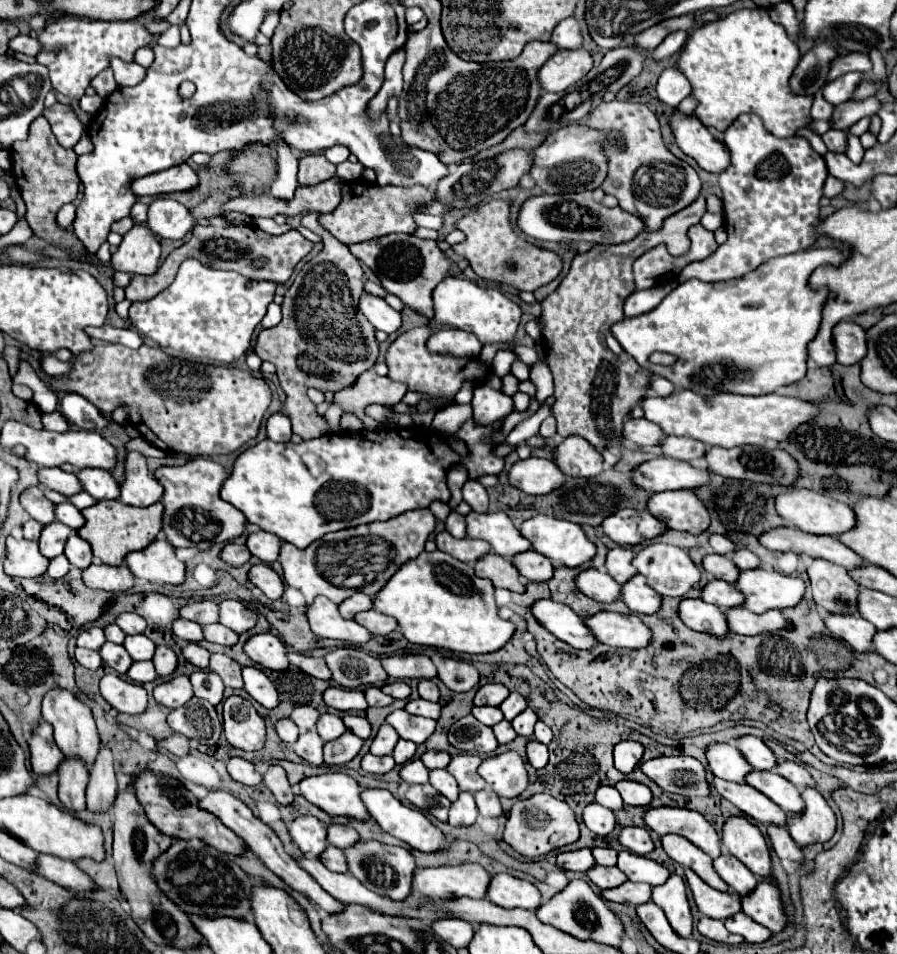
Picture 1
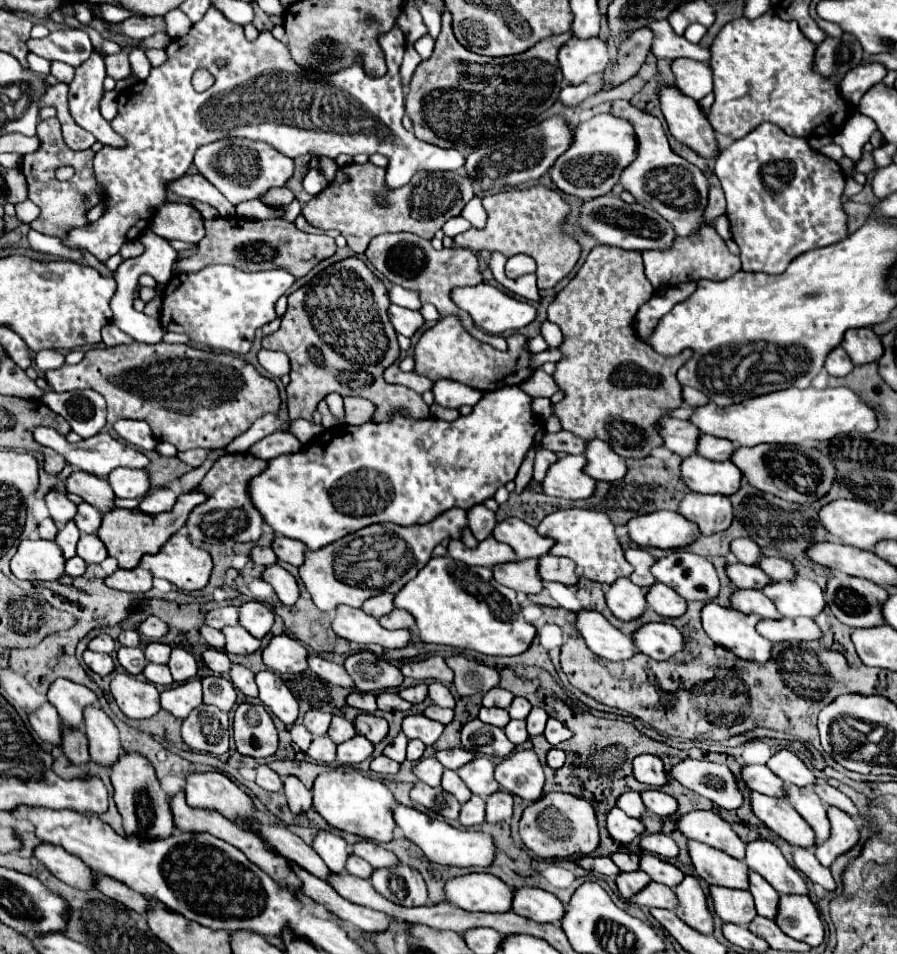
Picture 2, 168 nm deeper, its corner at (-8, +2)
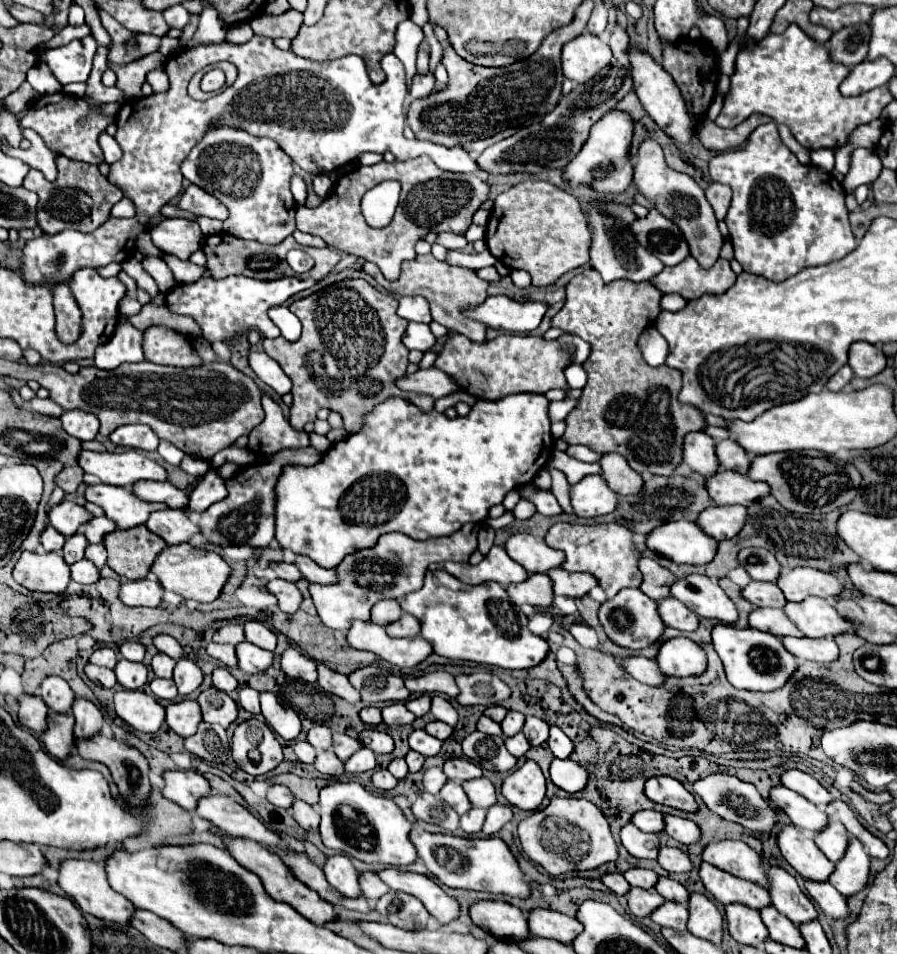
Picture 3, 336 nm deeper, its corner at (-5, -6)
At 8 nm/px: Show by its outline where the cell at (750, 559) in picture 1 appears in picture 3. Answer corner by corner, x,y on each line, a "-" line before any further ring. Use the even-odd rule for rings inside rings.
786,568
782,570
776,584
790,602
800,602
806,600
808,596
836,598
844,590
844,586
838,582
836,576
814,568
794,568
794,570

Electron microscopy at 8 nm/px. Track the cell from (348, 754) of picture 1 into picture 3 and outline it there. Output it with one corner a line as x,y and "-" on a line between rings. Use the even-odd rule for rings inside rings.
360,748
352,758
348,758
344,762
346,766
346,772
352,772
352,774
360,774
360,772
366,772
366,770
372,770
376,766
376,756
372,754
370,748

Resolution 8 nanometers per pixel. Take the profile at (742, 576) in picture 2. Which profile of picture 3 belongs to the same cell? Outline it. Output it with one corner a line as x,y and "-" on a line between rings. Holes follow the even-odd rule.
750,582
742,596
760,608
782,608
786,604
782,590
774,582

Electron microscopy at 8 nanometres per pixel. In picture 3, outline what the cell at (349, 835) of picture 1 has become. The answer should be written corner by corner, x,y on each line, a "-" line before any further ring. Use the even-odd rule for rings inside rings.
384,868
378,872
378,876
398,892
408,892
410,896
418,898
424,908
440,922
440,924
450,924
460,916
460,904
458,900
450,898
438,884
436,880
424,876
424,874
414,874
414,872
402,872
398,868

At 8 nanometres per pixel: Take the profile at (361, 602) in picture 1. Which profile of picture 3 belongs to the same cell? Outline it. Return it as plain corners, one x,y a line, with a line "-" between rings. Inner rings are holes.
380,600
372,606
372,622
380,626
388,626
402,616
402,608
398,600

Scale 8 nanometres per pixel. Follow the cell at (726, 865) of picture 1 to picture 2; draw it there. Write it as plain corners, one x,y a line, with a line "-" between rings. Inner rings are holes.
749,872
749,892
755,898
757,914
773,920
777,914
779,894
771,888
771,884
763,876
759,876
757,872

